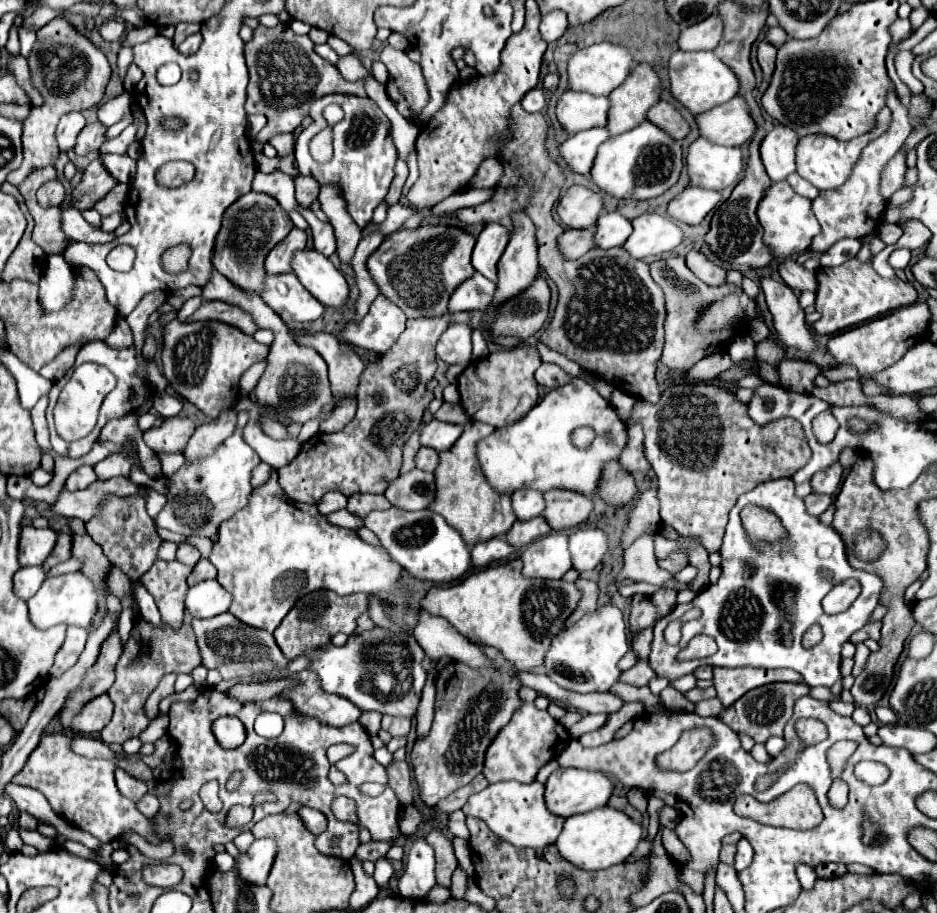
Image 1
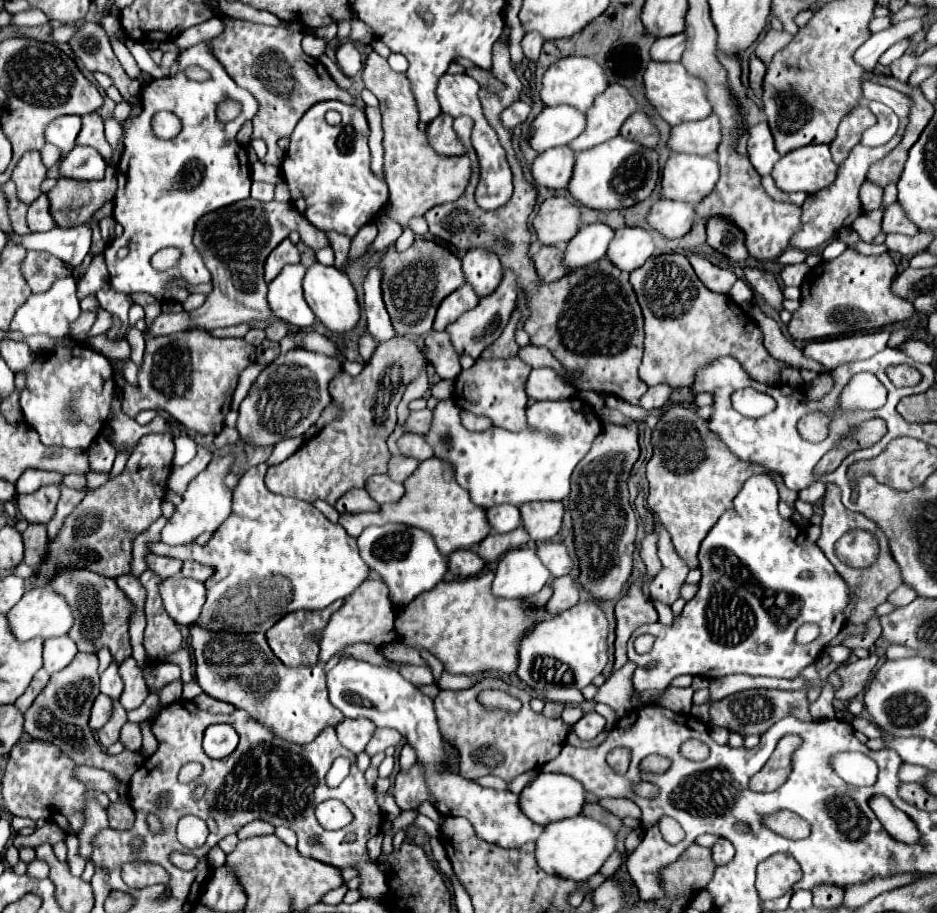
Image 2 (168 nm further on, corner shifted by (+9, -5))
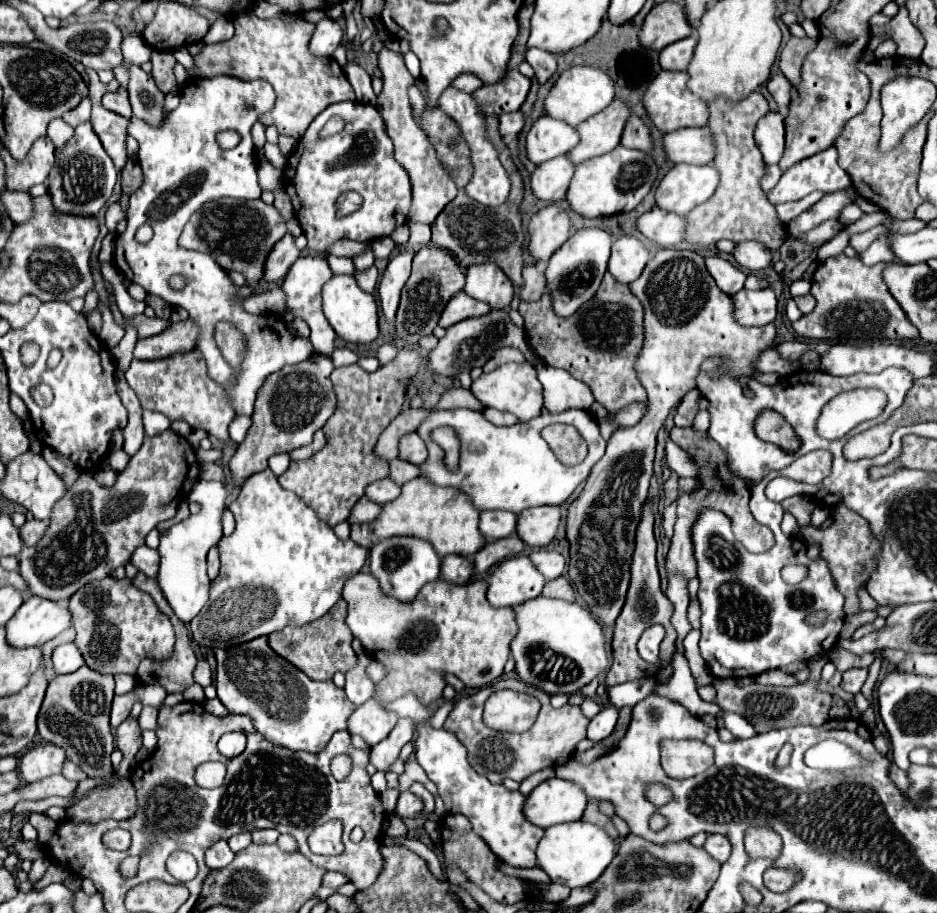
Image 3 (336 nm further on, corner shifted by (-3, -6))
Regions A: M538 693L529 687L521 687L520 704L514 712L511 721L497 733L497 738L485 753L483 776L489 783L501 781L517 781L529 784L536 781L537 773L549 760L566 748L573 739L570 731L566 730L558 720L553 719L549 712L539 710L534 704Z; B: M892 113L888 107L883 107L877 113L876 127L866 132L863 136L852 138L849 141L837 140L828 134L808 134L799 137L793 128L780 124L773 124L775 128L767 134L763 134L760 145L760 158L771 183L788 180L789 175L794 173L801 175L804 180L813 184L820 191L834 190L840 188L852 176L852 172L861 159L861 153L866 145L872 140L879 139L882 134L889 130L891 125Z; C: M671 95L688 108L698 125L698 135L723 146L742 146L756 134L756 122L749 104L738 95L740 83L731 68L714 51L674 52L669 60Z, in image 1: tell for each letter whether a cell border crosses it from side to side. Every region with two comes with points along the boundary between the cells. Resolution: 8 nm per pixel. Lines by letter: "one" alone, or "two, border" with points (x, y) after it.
A: one
B: two, border (800, 137), (795, 148), (796, 172)
C: two, border (738, 95), (699, 113), (695, 117)

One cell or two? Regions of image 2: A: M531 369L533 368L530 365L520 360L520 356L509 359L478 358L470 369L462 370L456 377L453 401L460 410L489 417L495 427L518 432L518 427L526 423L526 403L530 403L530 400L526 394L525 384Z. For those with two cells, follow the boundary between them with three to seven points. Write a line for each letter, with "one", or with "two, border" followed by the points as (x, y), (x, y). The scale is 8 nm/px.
A: one

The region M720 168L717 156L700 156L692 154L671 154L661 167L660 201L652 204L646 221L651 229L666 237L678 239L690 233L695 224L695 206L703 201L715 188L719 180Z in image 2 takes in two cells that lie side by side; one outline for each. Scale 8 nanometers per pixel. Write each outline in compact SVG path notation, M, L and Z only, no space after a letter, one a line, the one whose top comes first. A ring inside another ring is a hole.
M671 154L661 167L661 199L698 205L715 188L720 168L717 156Z
M660 199L652 204L646 221L662 237L678 239L690 233L695 224L695 206L685 201Z

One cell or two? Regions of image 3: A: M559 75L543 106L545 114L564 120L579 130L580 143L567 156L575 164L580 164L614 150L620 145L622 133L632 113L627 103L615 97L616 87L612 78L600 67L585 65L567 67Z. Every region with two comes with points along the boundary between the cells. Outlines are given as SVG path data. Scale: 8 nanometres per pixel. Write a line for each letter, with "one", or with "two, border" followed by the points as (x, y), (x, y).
A: two, border (615, 97), (600, 111), (584, 119), (577, 127)

